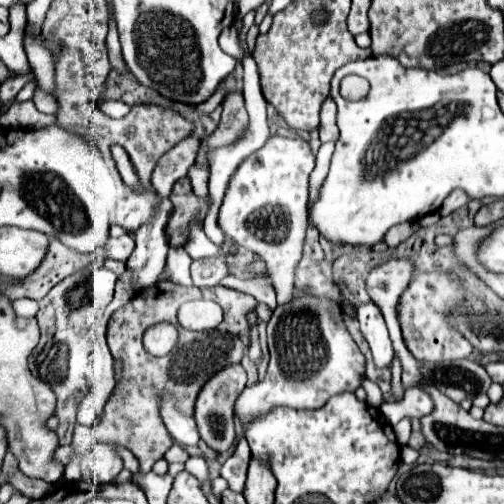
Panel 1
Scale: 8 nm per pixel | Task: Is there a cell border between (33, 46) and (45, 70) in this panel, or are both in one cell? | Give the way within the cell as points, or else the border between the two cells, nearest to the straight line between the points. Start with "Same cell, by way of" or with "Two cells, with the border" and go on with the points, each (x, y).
Same cell, by way of (40, 58)

